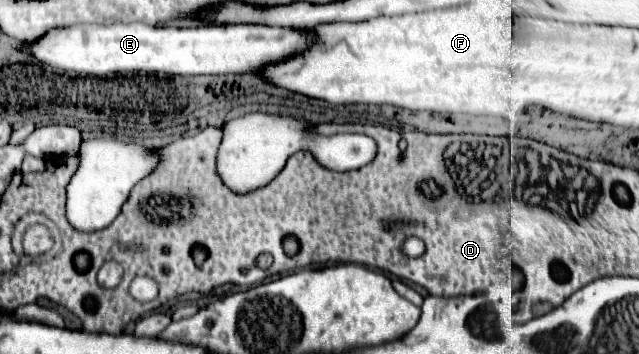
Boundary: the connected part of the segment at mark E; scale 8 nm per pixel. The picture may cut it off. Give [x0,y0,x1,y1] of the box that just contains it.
[28,24,316,76]

